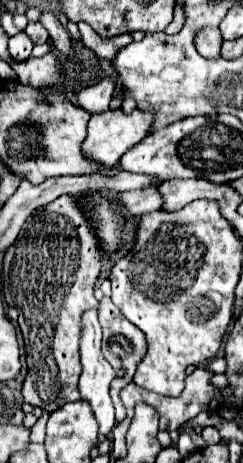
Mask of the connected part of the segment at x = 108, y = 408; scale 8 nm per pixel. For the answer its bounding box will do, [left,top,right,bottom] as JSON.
[79,308,115,434]

